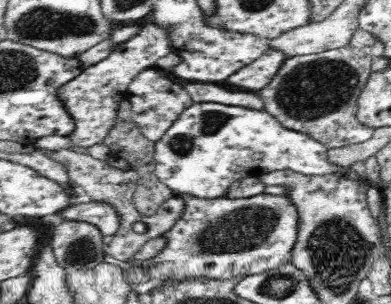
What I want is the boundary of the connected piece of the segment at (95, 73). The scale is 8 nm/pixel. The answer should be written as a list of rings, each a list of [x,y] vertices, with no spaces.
[[[147,23],[138,29],[135,37],[125,43],[117,44],[112,52],[102,61],[84,68],[77,77],[59,87],[59,98],[75,124],[73,133],[69,135],[73,145],[91,147],[95,143],[104,143],[105,137],[113,127],[120,103],[125,99],[127,87],[137,73],[154,68],[156,61],[169,55],[172,45],[169,41],[168,29],[154,23]]]

